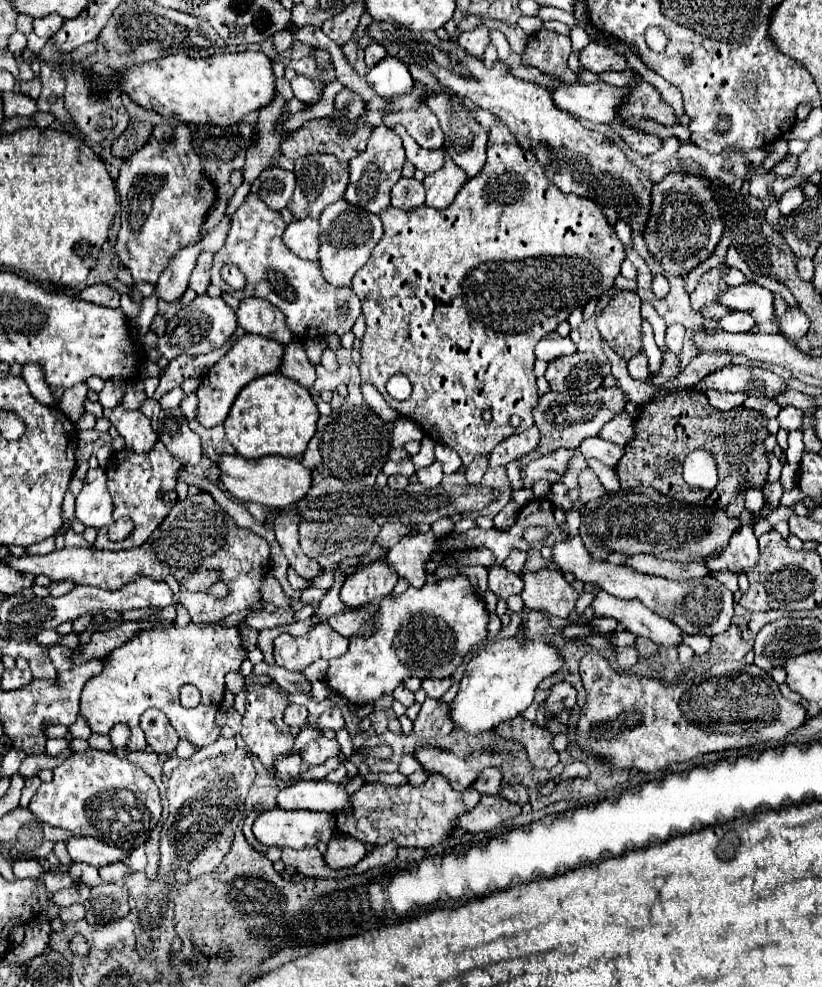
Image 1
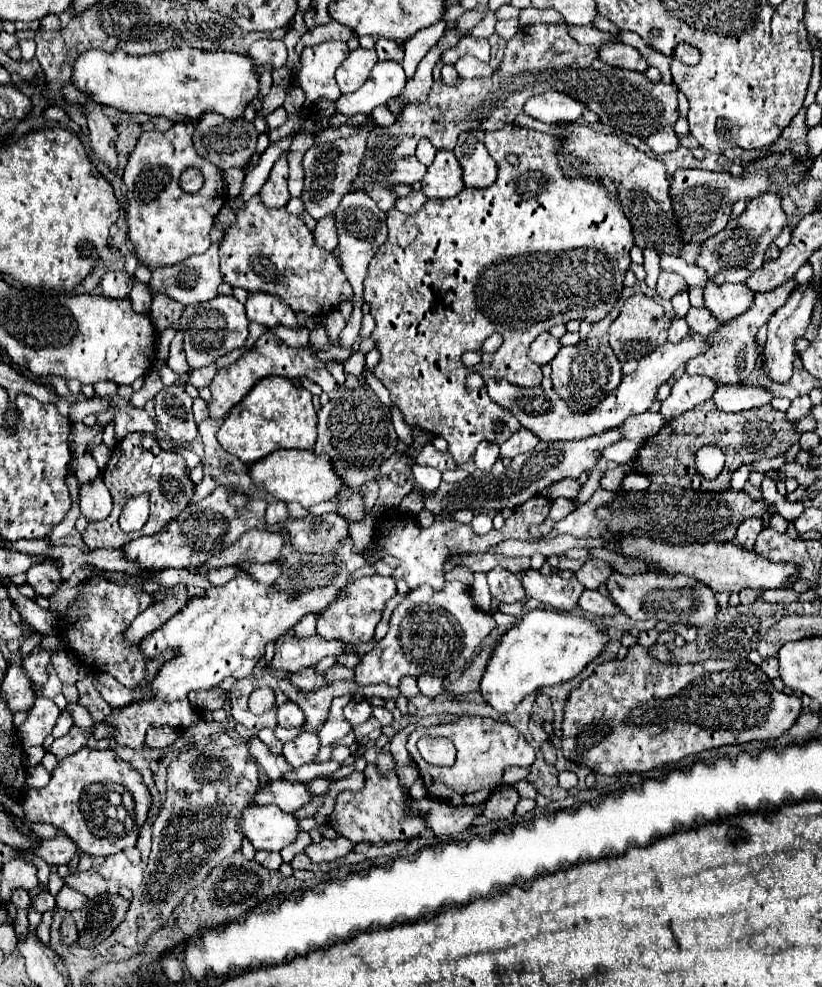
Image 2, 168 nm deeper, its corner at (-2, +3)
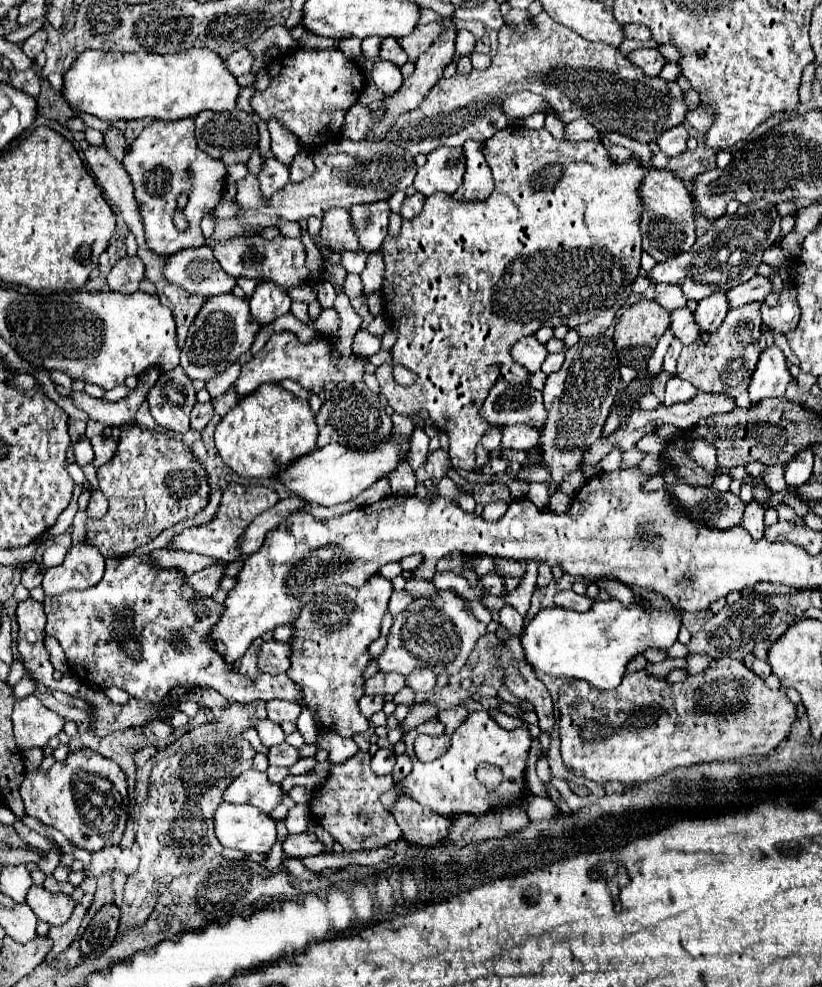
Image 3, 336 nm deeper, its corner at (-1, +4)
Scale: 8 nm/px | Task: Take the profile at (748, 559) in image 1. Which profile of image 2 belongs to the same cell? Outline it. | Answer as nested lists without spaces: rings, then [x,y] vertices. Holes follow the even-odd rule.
[[[749,517],[749,519],[745,519],[745,521],[739,525],[739,529],[737,529],[735,543],[743,545],[745,549],[753,549],[755,539],[757,539],[757,535],[761,533],[761,529],[763,529],[763,519],[759,519],[759,517]]]

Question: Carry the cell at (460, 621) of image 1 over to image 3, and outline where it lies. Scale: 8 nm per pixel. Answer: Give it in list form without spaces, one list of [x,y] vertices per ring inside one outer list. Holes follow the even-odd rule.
[[[438,590],[434,596],[416,598],[406,610],[394,616],[388,644],[376,662],[380,672],[398,672],[408,676],[414,668],[430,668],[436,676],[452,676],[464,668],[476,640],[484,634],[486,624],[472,614],[462,596],[450,590]]]

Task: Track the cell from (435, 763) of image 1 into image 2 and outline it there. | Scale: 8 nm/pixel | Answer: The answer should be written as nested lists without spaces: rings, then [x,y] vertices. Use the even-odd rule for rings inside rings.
[[[459,717],[455,723],[449,725],[437,725],[437,727],[421,727],[423,735],[433,737],[447,737],[457,747],[457,759],[451,767],[435,767],[423,761],[423,757],[417,753],[417,729],[407,739],[407,749],[417,763],[421,781],[425,783],[425,789],[431,799],[443,801],[449,805],[481,805],[487,801],[487,797],[503,785],[503,771],[507,767],[531,767],[535,761],[533,747],[525,741],[525,737],[509,723],[493,721],[487,717]]]

